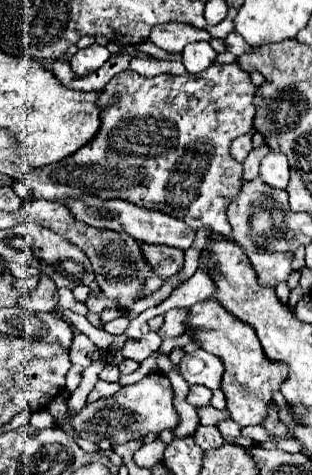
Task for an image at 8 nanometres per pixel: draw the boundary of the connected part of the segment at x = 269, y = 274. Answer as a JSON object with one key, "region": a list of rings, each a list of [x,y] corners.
{"region":[[[263,253],[263,257],[251,257],[251,263],[257,271],[257,277],[265,283],[275,287],[281,281],[287,281],[291,275],[291,253]]]}

